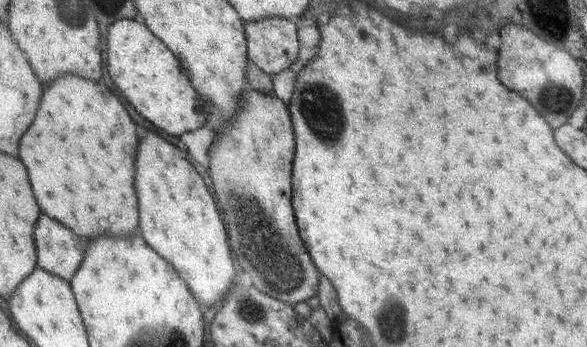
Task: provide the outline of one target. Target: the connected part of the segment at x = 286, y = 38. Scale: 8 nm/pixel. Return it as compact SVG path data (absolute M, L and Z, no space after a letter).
M268 18L246 23L249 59L264 73L276 75L298 55L298 37L292 20Z

